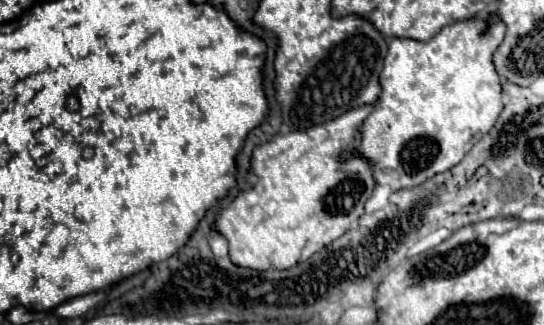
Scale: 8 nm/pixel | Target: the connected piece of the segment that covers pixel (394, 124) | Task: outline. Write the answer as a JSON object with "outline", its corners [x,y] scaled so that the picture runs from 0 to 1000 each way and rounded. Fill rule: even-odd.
{"outline":[[[844,65],[814,83],[785,132],[730,114],[715,126],[715,157],[697,231],[697,305],[686,348],[664,378],[660,422],[649,446],[649,465],[678,495],[689,569],[711,563],[719,588],[737,588],[763,575],[803,532],[825,526],[910,385],[917,342],[925,342],[925,311],[921,243],[910,231],[903,169],[925,126],[925,108],[925,71],[895,77],[892,65]],[[884,89],[895,89],[895,102],[884,108]]]}

